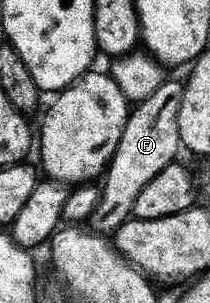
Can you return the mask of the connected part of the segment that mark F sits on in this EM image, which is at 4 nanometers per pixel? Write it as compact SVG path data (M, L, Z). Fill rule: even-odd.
M167 79L159 91L147 95L147 99L136 102L130 108L123 135L119 135L119 147L115 147L115 155L110 159L109 168L105 170L99 185L101 199L87 222L92 232L112 234L132 214L139 191L143 191L143 187L147 187L147 183L163 171L163 167L178 160L177 149L182 148L182 143L177 130L177 103L182 88L180 80Z

